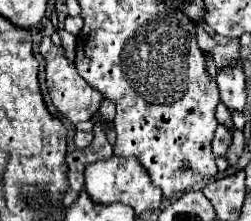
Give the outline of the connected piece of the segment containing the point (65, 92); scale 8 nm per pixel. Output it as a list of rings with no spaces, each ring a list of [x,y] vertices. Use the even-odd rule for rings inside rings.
[[[44,38],[40,42],[40,54],[44,56],[46,60],[46,86],[48,86],[48,92],[50,92],[50,98],[54,102],[54,106],[58,108],[58,112],[62,116],[66,116],[72,124],[78,124],[78,122],[84,122],[84,120],[92,120],[94,114],[98,112],[100,108],[100,102],[104,100],[104,96],[92,88],[78,72],[76,72],[76,66],[72,62],[68,62],[64,58],[64,52],[60,46],[52,44],[50,38]]]

